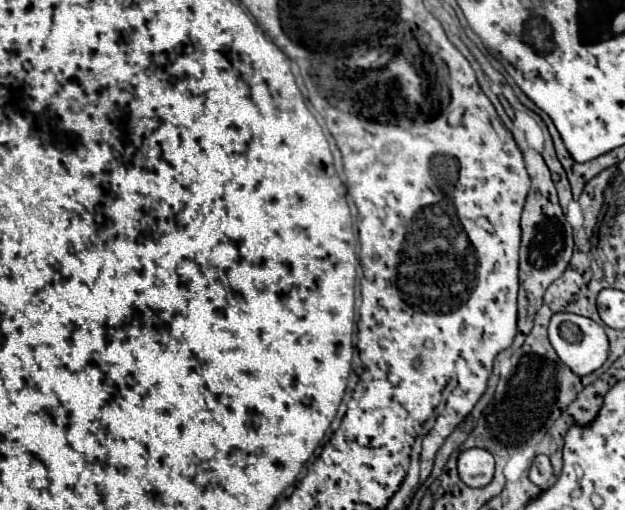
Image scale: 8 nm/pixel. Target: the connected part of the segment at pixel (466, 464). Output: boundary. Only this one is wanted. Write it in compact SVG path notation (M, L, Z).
M482 448L464 450L458 458L458 472L470 488L482 488L490 484L494 476L494 458L488 450Z

